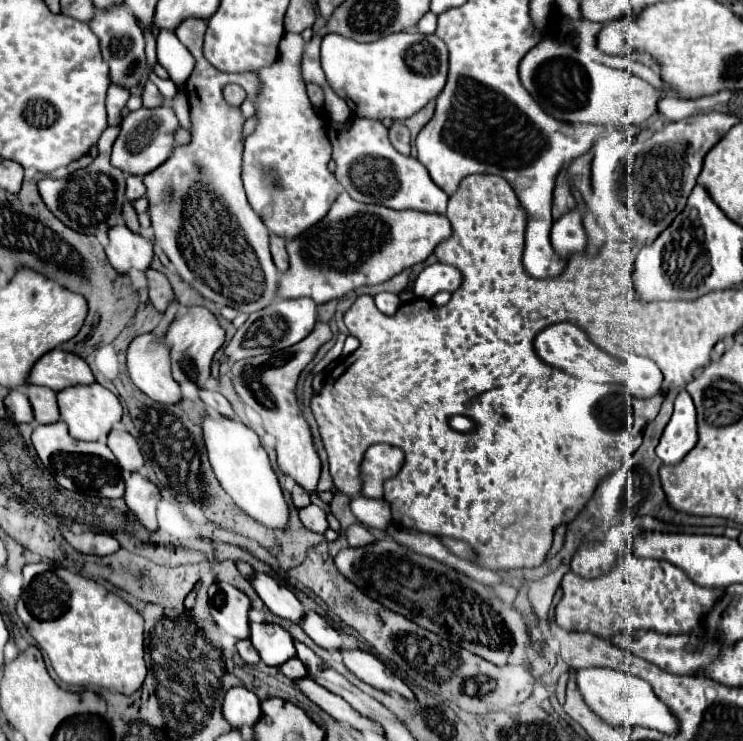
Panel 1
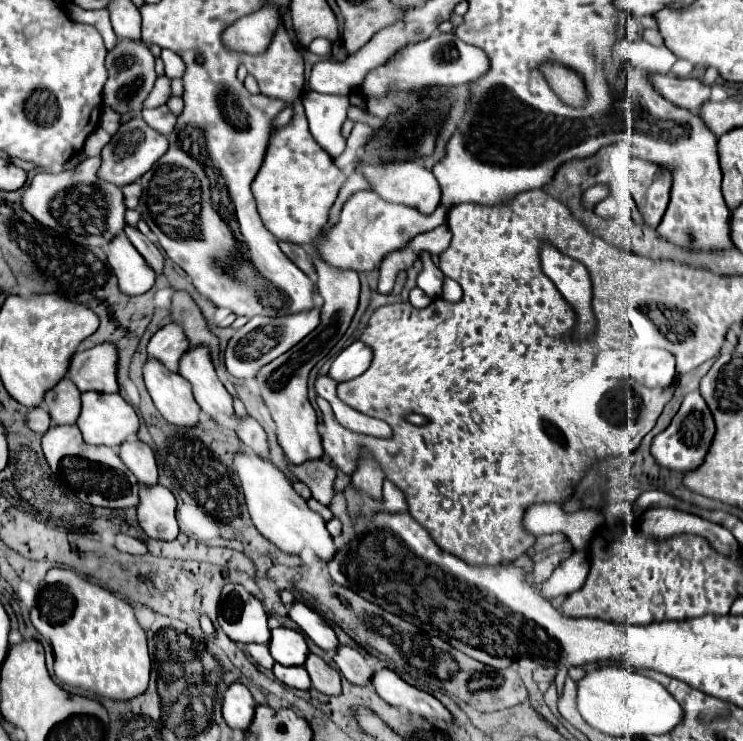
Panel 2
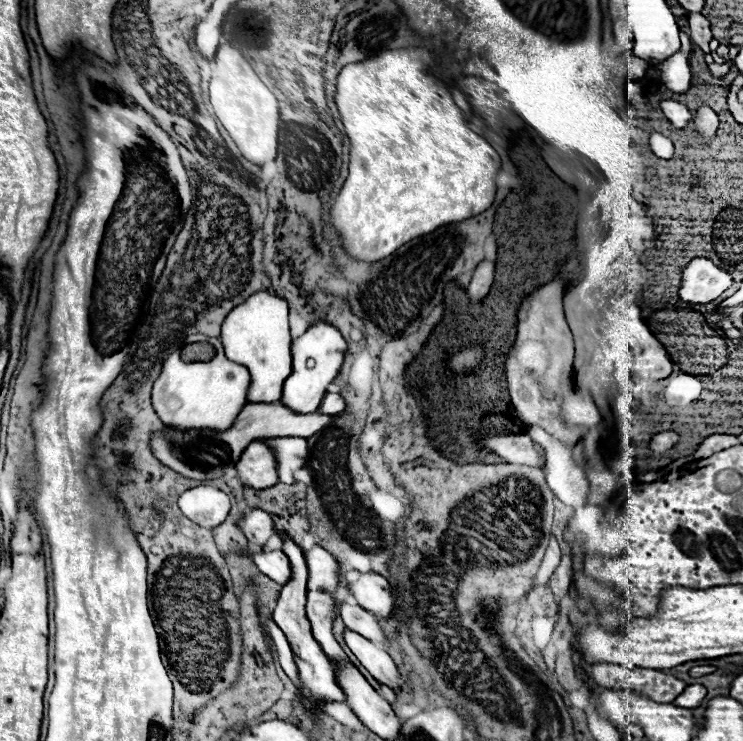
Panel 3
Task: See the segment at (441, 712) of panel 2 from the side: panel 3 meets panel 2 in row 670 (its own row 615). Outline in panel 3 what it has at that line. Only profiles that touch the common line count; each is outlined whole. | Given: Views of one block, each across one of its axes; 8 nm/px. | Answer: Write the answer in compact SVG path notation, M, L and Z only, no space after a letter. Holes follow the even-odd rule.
M360 574L360 578L356 582L348 584L348 588L364 610L368 610L380 618L392 618L394 596L392 596L392 586L384 576Z

